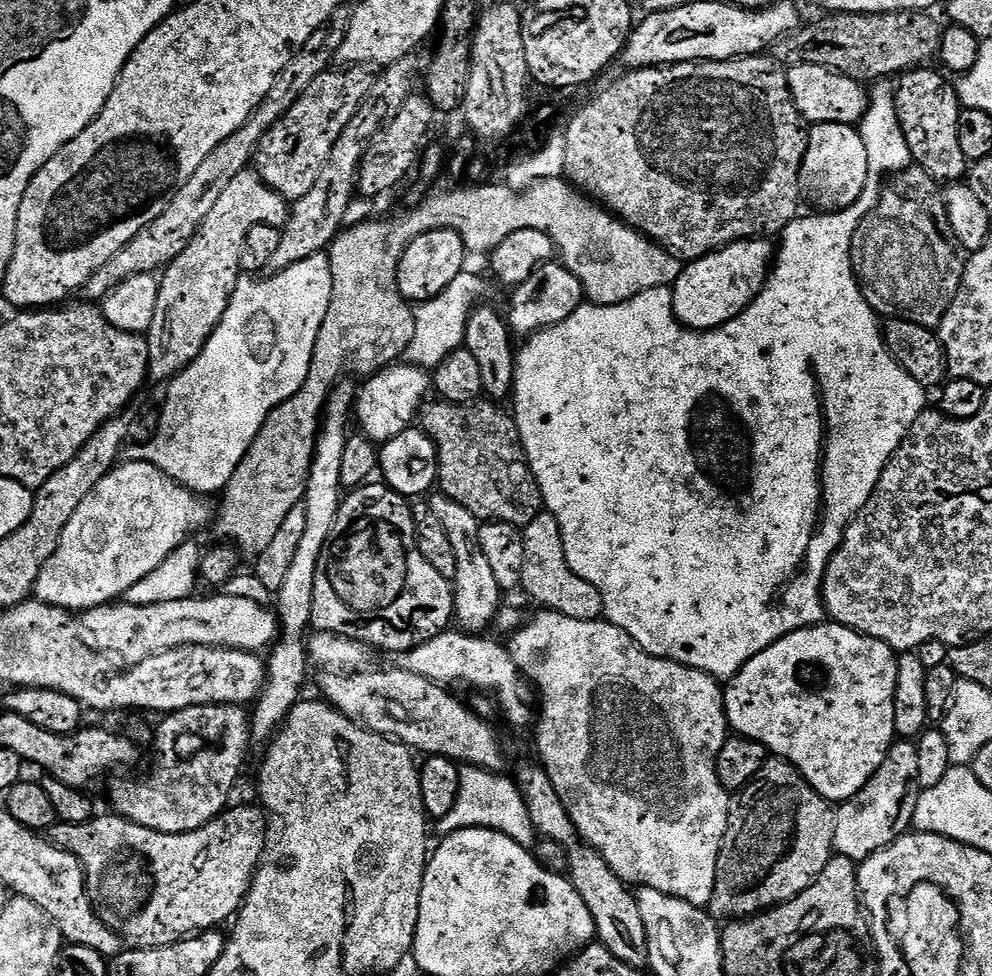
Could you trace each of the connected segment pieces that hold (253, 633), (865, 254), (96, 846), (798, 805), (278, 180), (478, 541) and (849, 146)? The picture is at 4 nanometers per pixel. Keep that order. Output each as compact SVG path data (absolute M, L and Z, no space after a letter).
M204 596L198 599L161 600L154 605L103 604L101 608L87 609L83 613L82 624L97 649L111 654L117 661L125 660L123 663L128 666L140 664L146 658L171 648L195 644L211 648L237 648L240 652L257 654L263 653L263 648L268 650L275 645L278 617L271 607L263 608L248 596Z
M915 166L896 173L885 183L875 210L864 217L852 243L852 269L856 272L868 305L877 310L897 308L896 312L901 317L933 330L939 329L950 302L954 302L958 294L965 263L965 253L956 241L946 214L941 185L926 170Z
M260 806L256 808L235 808L229 807L227 810L215 816L206 826L202 826L193 832L183 832L182 834L166 834L158 830L150 830L146 826L138 826L134 822L124 819L123 816L115 814L97 815L90 822L81 824L61 824L57 822L50 830L50 839L53 844L60 848L65 848L70 854L78 858L78 862L84 868L84 879L88 890L88 896L92 899L94 910L110 930L114 930L120 936L121 941L127 942L132 948L165 948L171 944L176 944L180 940L187 940L201 932L207 932L220 926L223 920L231 921L240 911L240 906L248 895L248 889L252 887L252 879L256 877L256 870L262 863L265 855L264 847L268 844L268 820L265 809Z
M768 758L756 778L738 792L728 809L728 829L718 854L711 915L724 922L751 918L802 894L816 881L818 874L822 874L834 855L835 821L836 808L810 786L793 764Z
M360 66L336 71L329 70L314 78L302 98L290 106L283 118L274 122L256 149L255 172L289 202L310 194L314 182L318 182L318 174L322 174L322 166L326 166L326 158L330 158L330 150L334 150L334 142L338 142L342 130L346 130L346 122L358 114L360 104L372 89L374 76L368 73L371 71Z
M443 494L433 495L430 503L434 514L438 514L438 518L442 521L442 526L446 526L446 534L454 545L454 559L458 562L458 570L454 577L455 623L469 634L487 633L489 631L487 628L497 623L502 607L502 601L500 601L502 593L486 559L486 554L482 550L482 538L480 537L482 522L477 516L470 514L466 506L458 506L458 502L454 502Z
M813 124L808 133L808 145L800 171L800 195L813 204L813 209L824 212L838 212L848 208L860 197L868 181L868 159L866 146L862 146L859 131L850 124Z

